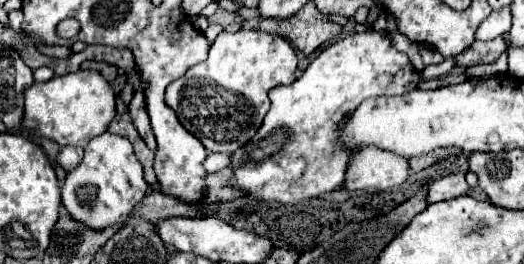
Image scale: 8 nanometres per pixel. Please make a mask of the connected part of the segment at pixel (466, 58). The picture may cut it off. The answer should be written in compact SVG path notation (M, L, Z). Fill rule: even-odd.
M496 37L492 41L474 41L466 51L456 55L456 67L468 69L478 63L492 63L500 57L500 53L506 49L504 37Z

